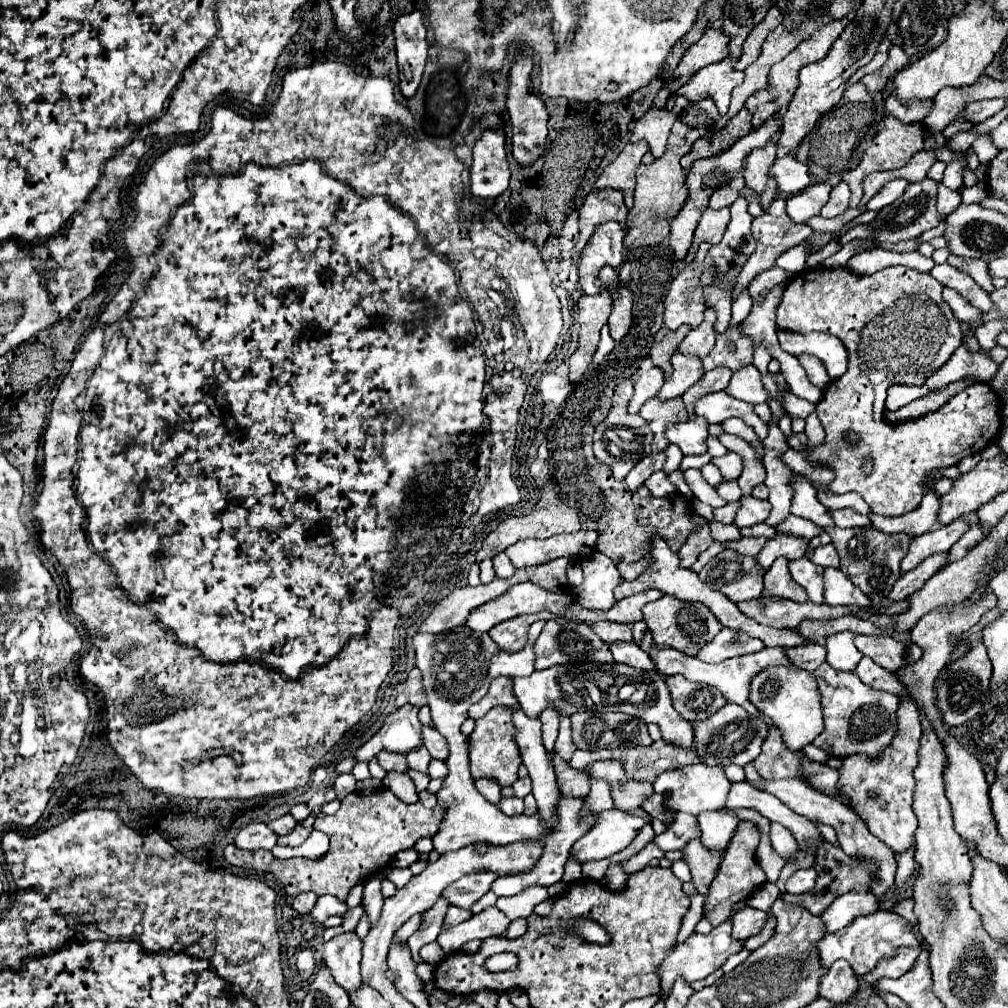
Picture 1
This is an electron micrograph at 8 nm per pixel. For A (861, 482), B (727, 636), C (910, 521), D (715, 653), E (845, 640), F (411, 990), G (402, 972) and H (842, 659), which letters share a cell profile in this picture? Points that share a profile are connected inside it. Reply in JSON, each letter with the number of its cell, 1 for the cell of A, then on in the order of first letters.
{"A":1,"B":2,"C":3,"D":2,"E":4,"F":5,"G":5,"H":4}

